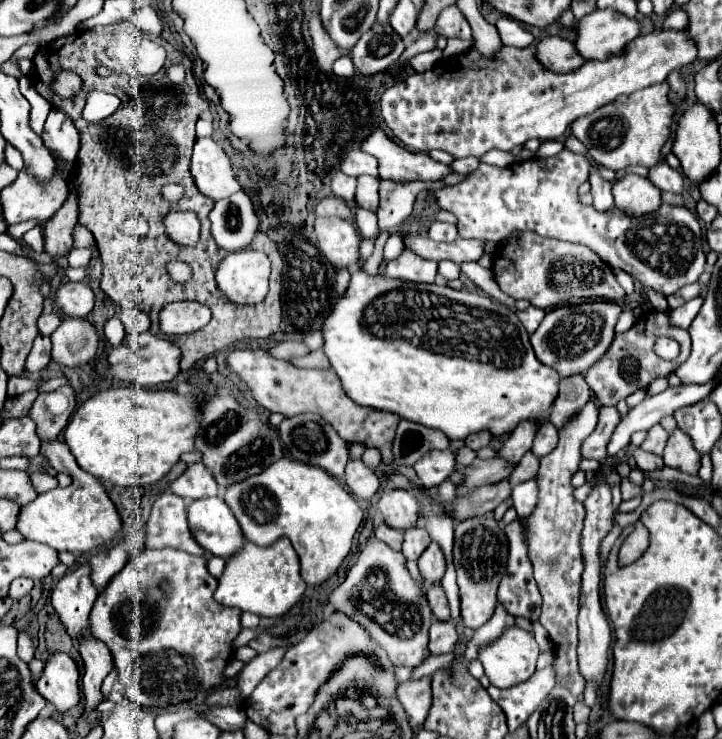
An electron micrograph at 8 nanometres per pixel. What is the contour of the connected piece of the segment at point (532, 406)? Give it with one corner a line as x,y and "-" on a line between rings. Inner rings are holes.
362,269
352,273
350,287
344,297
338,299
336,309
332,309
328,321
324,321
324,353
328,355
332,369
340,377
344,391
352,401
364,407
374,407
382,411
390,411
400,415
406,421
416,421
420,425
428,425
434,429
440,429
448,439
466,439
470,433
480,433
488,431
492,437
506,437
510,435
522,421
530,421
536,427
542,427
548,423
548,415
552,411
552,405
558,397
558,381
560,375
554,369
548,369
548,365
542,365
538,357
534,355
534,349
530,345
530,337
520,325
520,319
512,309
502,305
500,301
488,297
488,295
478,295
478,293
468,293
468,291
456,291
450,289
448,285
438,285
438,283
410,283
410,281
400,281
400,279
388,279
388,277
370,277

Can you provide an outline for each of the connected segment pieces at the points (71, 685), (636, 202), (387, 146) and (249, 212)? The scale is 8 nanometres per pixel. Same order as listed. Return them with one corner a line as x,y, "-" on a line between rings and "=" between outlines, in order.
54,653
44,665
42,677
36,681
38,693
50,701
56,711
72,709
78,699
78,667
66,653
=
626,173
622,179
612,183
612,195
618,209
636,217
652,213
652,209
662,205
660,189
656,189
650,179
632,173
=
384,131
372,133
362,145
362,149
378,159
378,169
382,179
392,181
440,181
454,173
450,165
438,163
426,153
410,153
408,149
396,145
384,135
=
244,191
216,201
210,221
214,241
226,251
244,249
258,233
258,219
252,201

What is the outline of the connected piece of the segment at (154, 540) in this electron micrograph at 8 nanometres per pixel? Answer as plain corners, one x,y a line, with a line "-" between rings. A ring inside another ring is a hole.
162,493
152,505
150,519
146,521
146,549
180,549
192,555
206,555
206,551
196,545
188,521
186,503
174,493

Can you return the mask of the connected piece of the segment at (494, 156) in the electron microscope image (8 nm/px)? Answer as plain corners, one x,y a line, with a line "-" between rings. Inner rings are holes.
488,151
484,157
480,157
484,163
488,165
496,165
496,167
508,167
516,161
516,157
510,151

